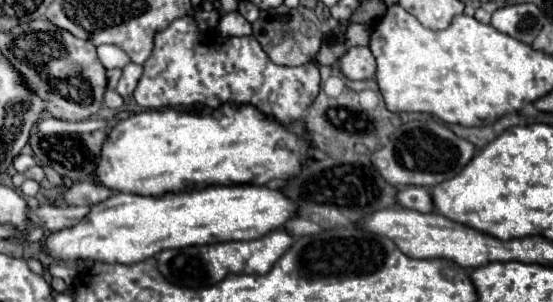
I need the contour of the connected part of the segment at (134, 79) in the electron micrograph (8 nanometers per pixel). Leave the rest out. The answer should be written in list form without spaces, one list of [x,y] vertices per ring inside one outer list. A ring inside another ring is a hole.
[[[130,62],[130,64],[124,68],[124,74],[122,74],[120,82],[118,82],[116,92],[118,92],[122,98],[132,96],[132,92],[134,92],[134,90],[136,90],[136,86],[138,86],[140,76],[142,76],[142,74],[140,74],[140,64]]]

